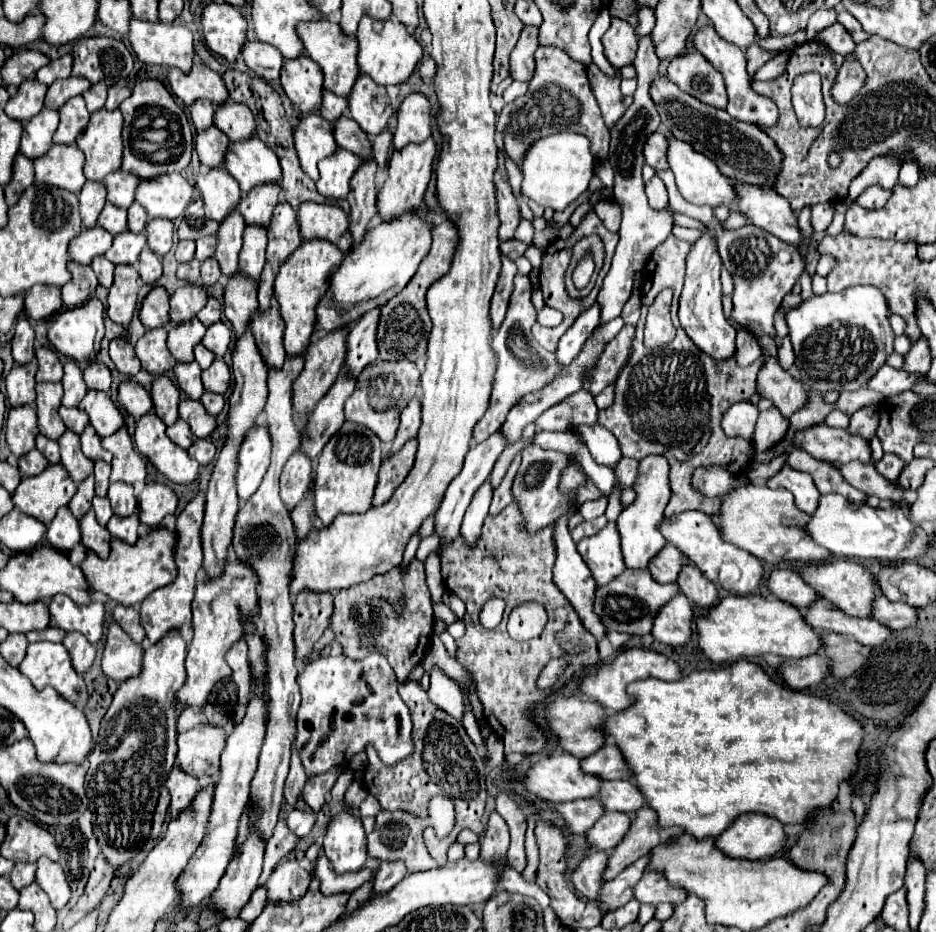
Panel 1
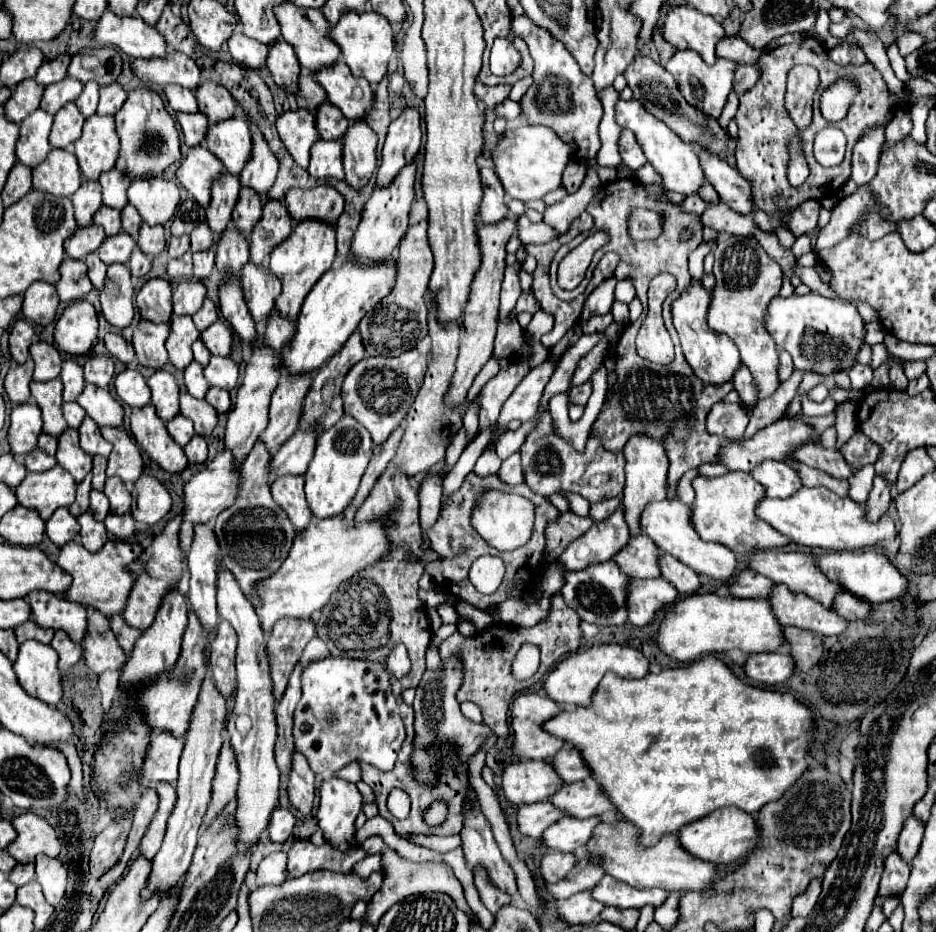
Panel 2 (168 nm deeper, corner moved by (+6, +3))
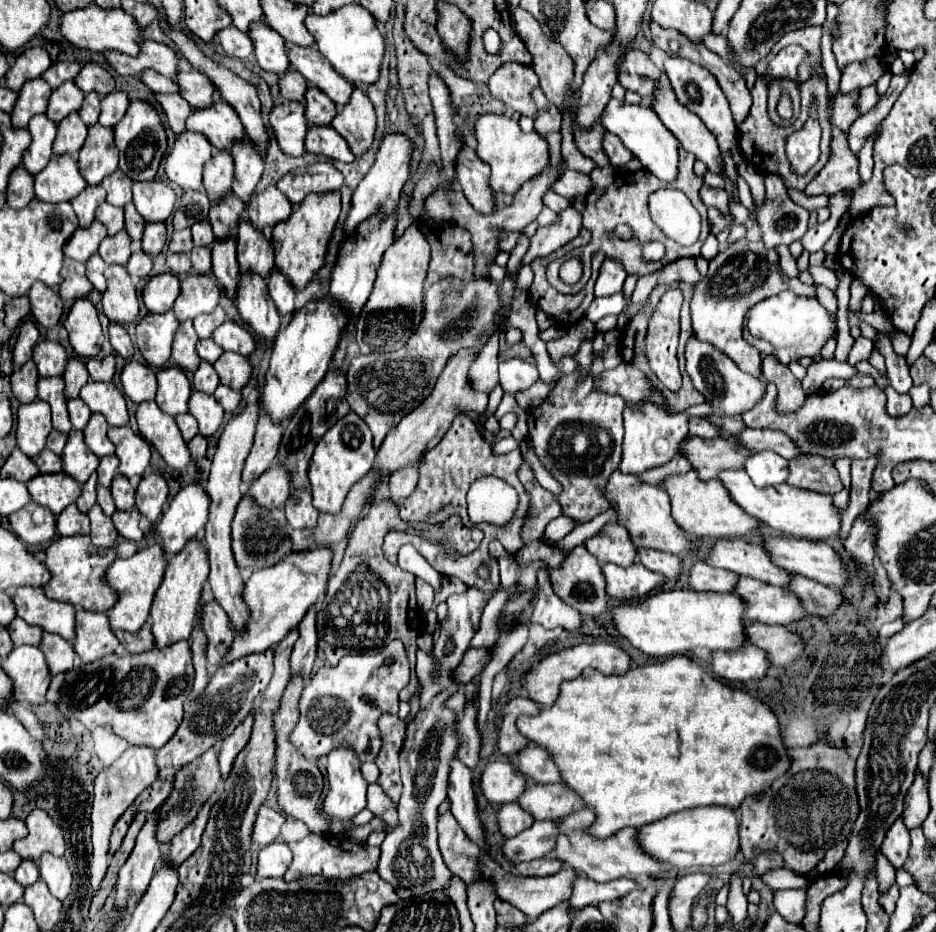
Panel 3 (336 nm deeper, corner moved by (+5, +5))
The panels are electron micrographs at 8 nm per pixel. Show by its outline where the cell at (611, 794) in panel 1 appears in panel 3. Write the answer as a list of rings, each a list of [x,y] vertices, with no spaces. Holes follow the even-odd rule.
[[[531,783],[525,795],[521,795],[519,805],[535,819],[563,819],[587,807],[581,795],[577,795],[577,791],[571,791],[565,783]]]

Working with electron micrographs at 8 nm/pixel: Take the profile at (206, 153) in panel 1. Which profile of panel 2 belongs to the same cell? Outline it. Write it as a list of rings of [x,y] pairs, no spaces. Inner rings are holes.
[[[176,113],[180,129],[184,133],[184,141],[188,147],[196,147],[204,143],[206,129],[208,129],[208,117],[204,113]]]

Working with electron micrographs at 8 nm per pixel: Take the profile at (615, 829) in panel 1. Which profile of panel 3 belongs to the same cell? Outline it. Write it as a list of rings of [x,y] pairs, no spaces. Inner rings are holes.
[[[553,819],[535,821],[533,827],[525,829],[521,835],[507,839],[507,843],[503,845],[503,853],[513,863],[547,857],[547,855],[553,855],[553,851],[555,851],[557,835],[559,835],[557,821],[553,821]]]

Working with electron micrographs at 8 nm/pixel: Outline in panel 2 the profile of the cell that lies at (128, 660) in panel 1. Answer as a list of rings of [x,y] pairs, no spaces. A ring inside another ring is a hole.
[[[100,611],[88,613],[88,629],[82,641],[82,651],[86,667],[96,675],[108,669],[120,669],[124,663],[124,651],[110,629],[108,617]]]

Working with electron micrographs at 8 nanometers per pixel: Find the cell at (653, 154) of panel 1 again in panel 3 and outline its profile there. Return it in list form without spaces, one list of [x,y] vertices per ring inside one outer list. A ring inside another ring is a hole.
[[[605,133],[603,149],[605,149],[605,153],[609,155],[611,165],[615,165],[615,167],[621,167],[621,165],[625,165],[629,159],[633,159],[633,153],[627,151],[627,147],[623,147],[621,139],[617,139],[617,135],[613,135],[613,133]]]

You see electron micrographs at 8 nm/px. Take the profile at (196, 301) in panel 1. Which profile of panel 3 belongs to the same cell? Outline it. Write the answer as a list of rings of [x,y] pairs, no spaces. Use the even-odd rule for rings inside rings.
[[[191,273],[181,281],[181,293],[173,305],[173,311],[179,321],[195,319],[201,313],[213,311],[217,307],[221,295],[221,287],[215,285],[207,275]]]

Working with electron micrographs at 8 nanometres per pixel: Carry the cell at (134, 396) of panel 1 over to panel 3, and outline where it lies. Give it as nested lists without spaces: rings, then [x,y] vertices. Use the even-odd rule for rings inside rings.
[[[129,361],[121,371],[121,385],[123,385],[123,393],[135,403],[155,399],[157,379],[155,379],[155,371],[147,365]]]

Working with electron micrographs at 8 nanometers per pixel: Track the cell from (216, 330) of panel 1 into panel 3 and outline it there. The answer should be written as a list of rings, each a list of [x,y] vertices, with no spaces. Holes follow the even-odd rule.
[[[233,321],[221,323],[221,327],[217,327],[213,333],[213,341],[217,345],[221,345],[223,351],[233,351],[233,353],[241,353],[241,355],[249,355],[255,349],[253,335],[245,327],[237,325]]]

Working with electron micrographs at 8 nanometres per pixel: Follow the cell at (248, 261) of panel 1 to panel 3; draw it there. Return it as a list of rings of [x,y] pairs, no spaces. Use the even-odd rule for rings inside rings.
[[[247,139],[245,143],[241,143],[241,147],[235,147],[231,155],[237,167],[237,175],[233,181],[233,195],[239,197],[245,205],[249,205],[251,195],[263,175],[263,159],[259,159],[261,155],[257,155],[255,147]]]

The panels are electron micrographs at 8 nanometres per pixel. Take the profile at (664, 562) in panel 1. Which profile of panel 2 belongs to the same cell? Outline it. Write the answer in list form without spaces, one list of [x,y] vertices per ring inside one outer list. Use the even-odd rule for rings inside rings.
[[[630,535],[628,545],[612,557],[616,565],[628,575],[628,577],[638,577],[638,579],[648,579],[648,577],[660,577],[660,567],[658,567],[658,547],[654,541],[650,541],[646,535]]]

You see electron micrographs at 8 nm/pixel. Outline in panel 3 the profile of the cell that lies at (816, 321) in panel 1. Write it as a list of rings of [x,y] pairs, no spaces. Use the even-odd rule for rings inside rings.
[[[781,291],[753,305],[745,319],[745,339],[763,355],[775,355],[781,363],[799,361],[801,357],[817,357],[829,339],[837,339],[837,319],[827,311],[817,297]],[[749,321],[749,327],[747,327]]]

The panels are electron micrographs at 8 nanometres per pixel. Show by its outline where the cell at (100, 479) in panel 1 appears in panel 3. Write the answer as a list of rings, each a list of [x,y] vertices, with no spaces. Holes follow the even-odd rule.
[[[109,455],[109,457],[101,457],[101,463],[97,467],[97,481],[103,487],[111,485],[111,479],[117,475],[117,457]]]

